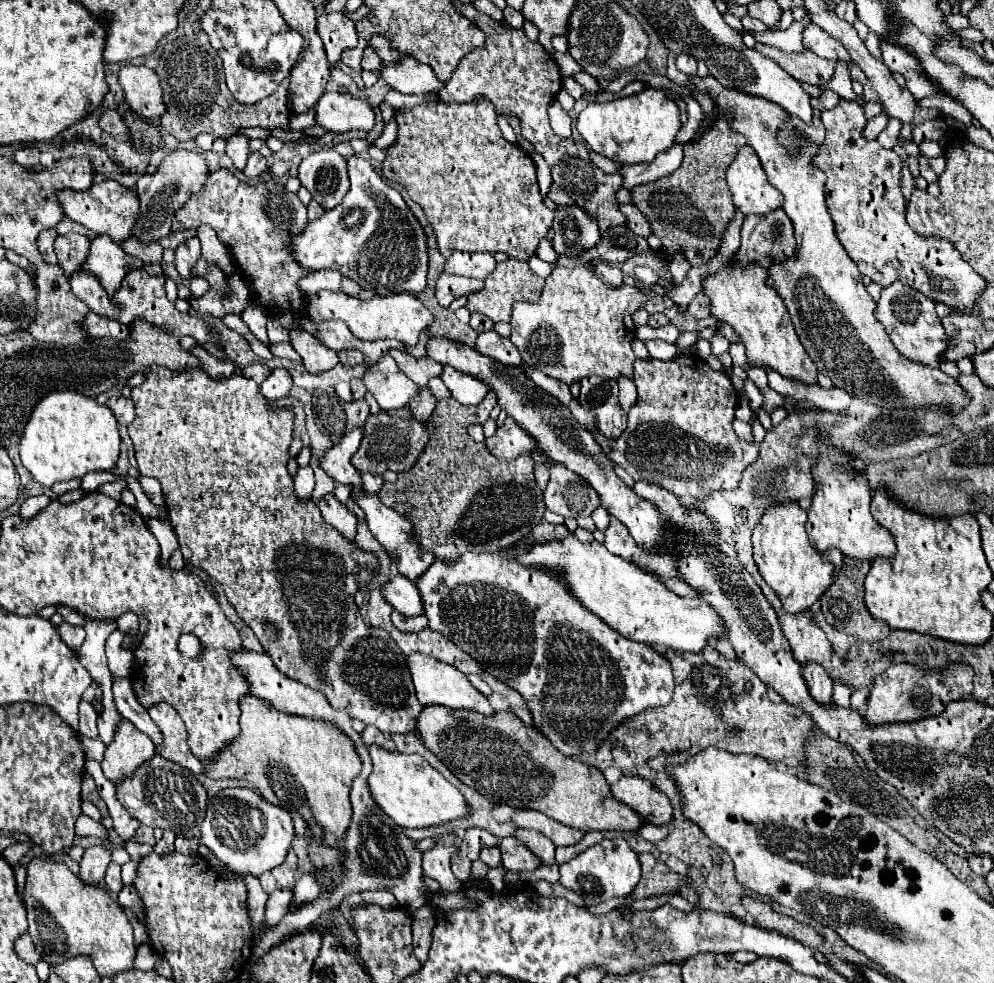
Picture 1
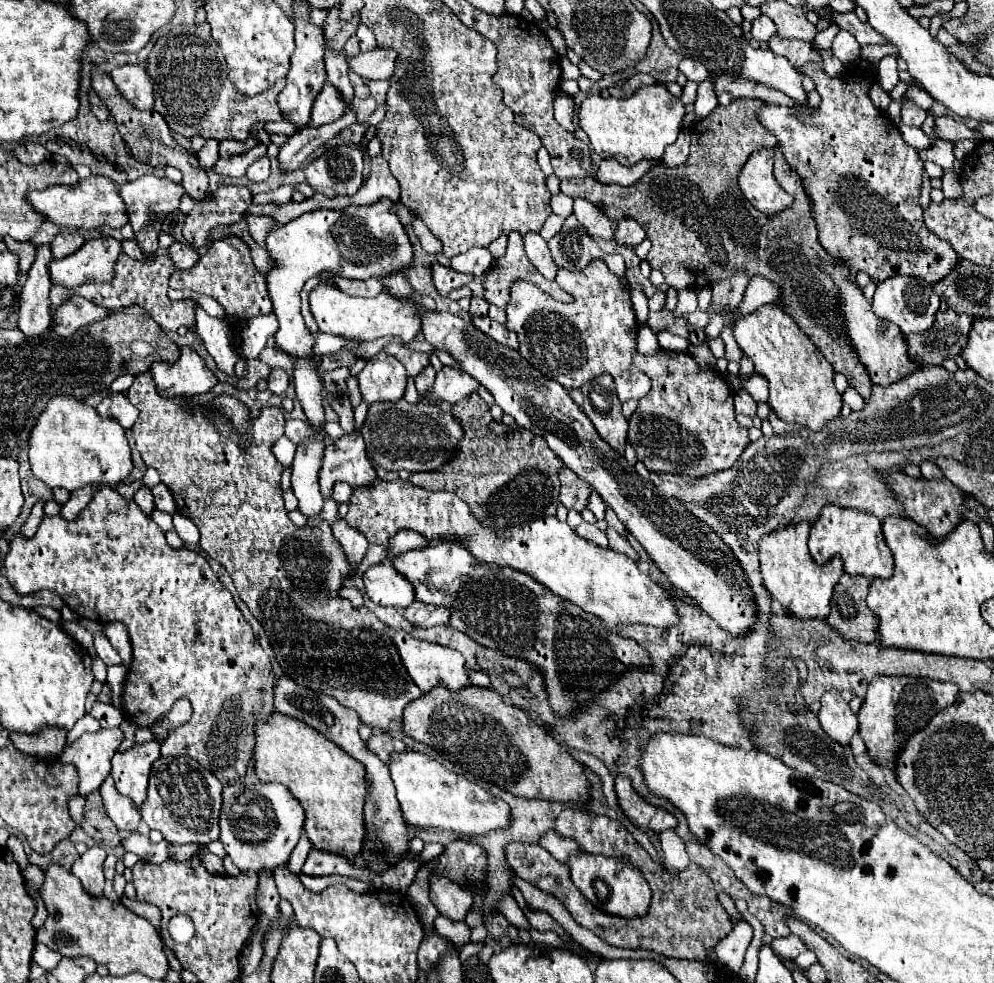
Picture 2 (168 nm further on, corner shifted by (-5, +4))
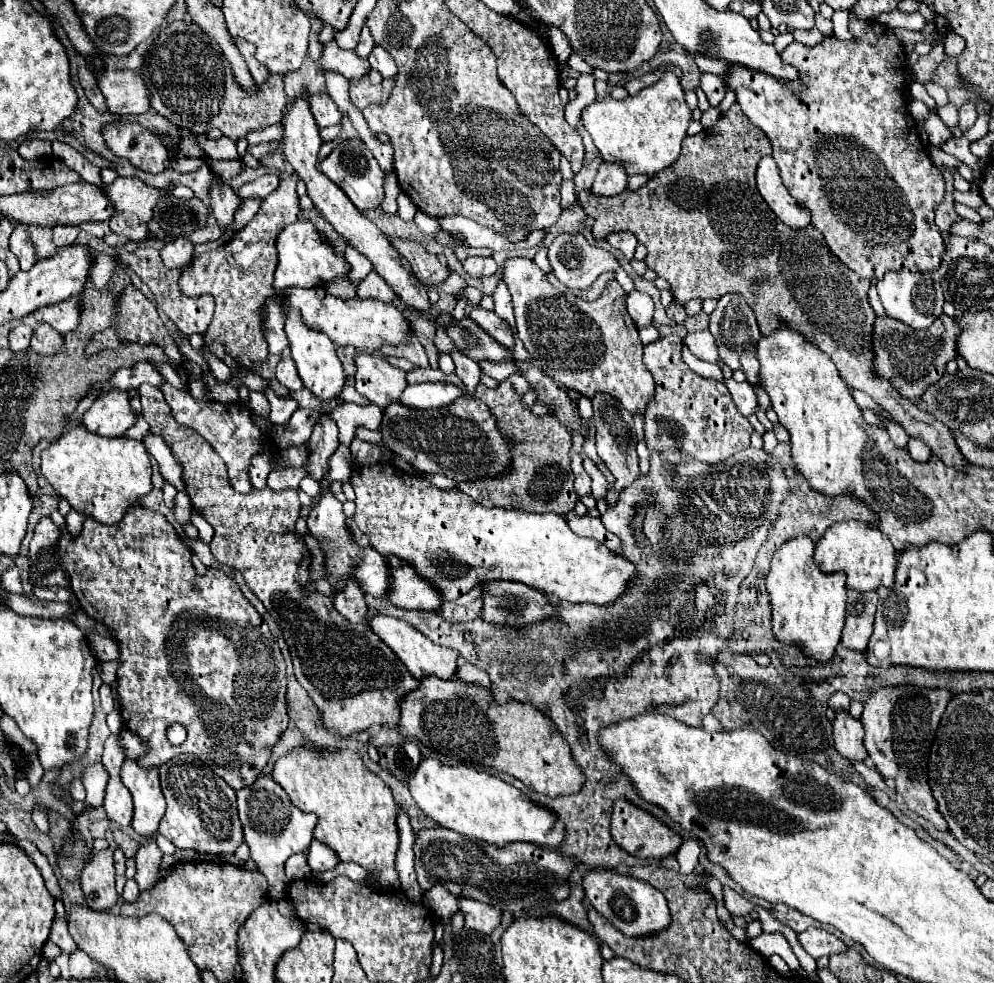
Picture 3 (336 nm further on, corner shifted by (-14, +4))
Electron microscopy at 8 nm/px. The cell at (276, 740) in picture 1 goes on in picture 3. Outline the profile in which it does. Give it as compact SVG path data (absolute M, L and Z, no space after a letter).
M300 745L274 763L272 777L298 809L318 815L314 839L336 851L340 861L354 861L366 869L378 869L378 889L400 889L398 873L394 869L398 849L396 801L390 787L368 771L358 753L348 749L314 751Z

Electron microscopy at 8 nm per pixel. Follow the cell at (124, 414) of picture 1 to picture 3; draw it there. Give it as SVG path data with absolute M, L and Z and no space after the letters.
M108 391L82 415L82 423L96 435L118 437L136 423L136 413L126 391Z

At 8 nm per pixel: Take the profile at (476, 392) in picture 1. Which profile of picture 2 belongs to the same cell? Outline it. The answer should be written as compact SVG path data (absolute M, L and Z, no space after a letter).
M443 367L435 375L433 387L427 393L421 395L421 403L429 403L433 399L447 401L447 403L457 403L457 401L469 397L477 389L479 389L479 383L473 377L469 377L467 373L461 375L457 369Z

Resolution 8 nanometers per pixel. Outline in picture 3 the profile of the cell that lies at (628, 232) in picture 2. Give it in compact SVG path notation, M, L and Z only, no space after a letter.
M630 231L612 233L612 235L608 237L608 243L610 243L614 249L620 249L628 261L634 259L634 249L636 249L636 245L638 245L638 239L634 237L634 233L630 233Z

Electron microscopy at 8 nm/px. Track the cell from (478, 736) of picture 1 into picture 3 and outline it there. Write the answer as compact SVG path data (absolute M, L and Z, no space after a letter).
M426 677L414 693L402 699L400 733L416 737L426 747L466 765L482 765L508 773L528 789L548 797L578 793L584 783L584 773L574 761L568 741L544 713L512 699L502 705L490 689L476 683Z

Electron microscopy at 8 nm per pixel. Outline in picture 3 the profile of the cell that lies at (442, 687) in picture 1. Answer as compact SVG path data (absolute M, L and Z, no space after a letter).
M374 615L370 621L374 633L378 637L382 637L382 641L386 641L386 645L390 645L390 649L398 655L398 659L408 667L408 671L412 673L412 677L416 677L418 681L428 677L428 675L436 675L442 679L452 679L456 677L456 661L460 657L460 653L456 649L450 647L440 647L436 643L432 643L428 637L424 637L422 633L418 633L418 629L410 627L404 621L398 621L394 617L386 617L386 615Z

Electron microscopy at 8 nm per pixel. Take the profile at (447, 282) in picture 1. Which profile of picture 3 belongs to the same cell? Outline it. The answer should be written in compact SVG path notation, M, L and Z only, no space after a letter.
M390 239L390 241L398 249L398 253L404 259L408 259L408 263L412 265L414 275L424 285L440 285L440 283L444 283L450 277L452 269L442 265L436 255L426 253L418 243L408 241L408 239Z

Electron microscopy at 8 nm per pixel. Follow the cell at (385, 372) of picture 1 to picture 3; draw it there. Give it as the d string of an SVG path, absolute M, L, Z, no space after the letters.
M356 355L356 391L370 403L386 409L406 389L406 373L388 365L380 355Z

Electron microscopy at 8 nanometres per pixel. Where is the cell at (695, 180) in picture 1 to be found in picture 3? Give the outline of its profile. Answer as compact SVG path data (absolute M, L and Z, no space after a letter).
M734 103L734 105L716 121L714 127L700 131L700 133L694 135L694 137L686 137L686 139L682 141L682 153L680 153L678 161L676 161L674 165L662 169L662 173L654 175L644 187L640 187L640 189L636 189L636 191L628 191L628 189L626 189L626 191L622 191L622 193L618 193L618 195L614 195L614 197L594 195L594 193L590 193L590 189L584 189L584 191L578 193L578 199L580 199L582 207L584 207L584 211L586 211L590 217L596 219L594 225L592 225L592 235L594 235L596 239L604 239L604 237L608 237L608 235L614 233L614 231L632 231L632 233L638 237L638 241L648 249L648 255L646 255L648 267L654 269L654 271L658 273L658 277L666 279L666 281L672 285L674 297L676 297L676 301L678 301L680 305L684 305L686 301L690 301L690 299L694 299L694 297L698 297L698 299L708 299L708 297L720 299L720 297L726 295L726 293L740 293L740 295L746 299L746 303L750 305L750 309L754 311L762 335L770 335L770 333L772 333L776 327L780 327L780 325L788 325L788 327L800 331L802 335L806 335L808 341L812 341L814 345L818 345L818 347L834 361L834 365L836 365L836 369L840 371L842 379L844 379L850 387L860 389L860 391L864 391L866 395L870 395L890 417L894 417L894 421L908 433L908 437L924 441L924 443L932 449L932 453L938 455L938 457L944 461L944 465L954 467L954 469L966 469L966 465L968 465L968 463L966 463L966 457L960 453L960 449L958 449L958 445L956 445L954 435L950 433L950 429L946 429L946 425L942 425L940 421L936 421L924 407L920 409L916 403L912 403L912 401L904 399L902 395L898 395L898 391L890 385L890 381L886 381L884 377L878 377L878 375L874 373L874 351L872 351L872 341L874 341L874 319L876 319L876 313L874 313L874 309L872 309L870 303L868 303L870 281L868 281L868 279L862 279L860 275L856 275L854 271L850 271L850 269L828 249L828 245L826 245L826 241L824 241L824 237L822 237L822 233L820 233L818 229L814 229L812 225L808 225L808 227L804 227L804 229L790 229L790 227L786 227L782 221L776 219L776 215L772 213L772 209L770 209L770 207L764 203L764 199L760 197L760 193L758 193L758 189L756 189L754 173L756 173L758 161L760 161L764 155L770 155L770 149L772 149L772 145L770 145L768 137L766 137L758 127L750 125L750 121L748 121L748 117L742 113L740 105Z

